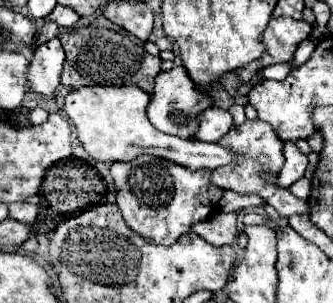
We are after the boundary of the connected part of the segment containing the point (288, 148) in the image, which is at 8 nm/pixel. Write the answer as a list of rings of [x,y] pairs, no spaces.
[[[294,143],[284,145],[284,157],[286,157],[286,163],[284,163],[284,167],[282,167],[280,175],[278,175],[278,187],[288,189],[294,181],[304,177],[308,157],[302,155]]]

